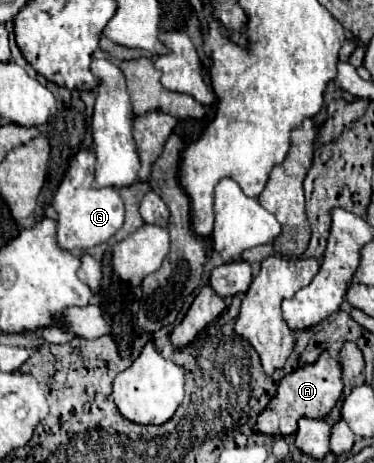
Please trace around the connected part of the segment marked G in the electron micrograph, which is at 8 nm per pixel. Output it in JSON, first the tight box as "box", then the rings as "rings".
{"box":[53,150,125,250],"rings":[[[81,150],[73,156],[69,170],[53,198],[53,206],[59,214],[57,218],[57,242],[63,250],[87,250],[101,242],[107,242],[121,226],[125,218],[123,200],[119,198],[115,188],[93,188],[93,172],[95,172],[95,154],[89,150]]]}

